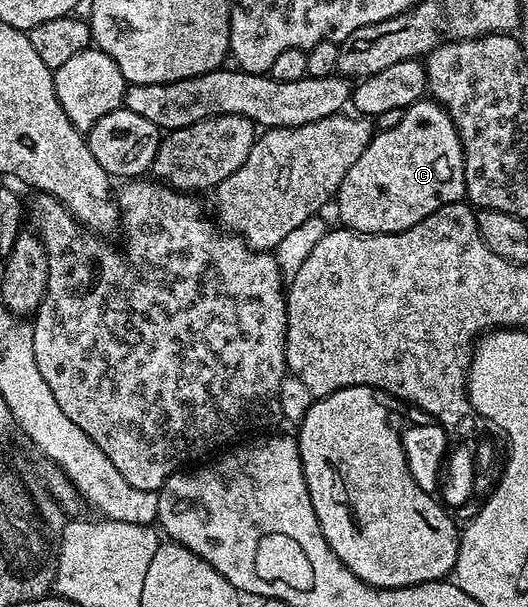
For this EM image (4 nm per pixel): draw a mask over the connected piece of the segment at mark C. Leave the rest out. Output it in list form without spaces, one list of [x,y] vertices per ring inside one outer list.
[[[423,98],[403,111],[400,122],[392,130],[384,130],[371,135],[368,146],[352,170],[344,174],[336,193],[338,216],[345,227],[353,232],[368,234],[392,234],[403,232],[416,222],[428,218],[440,206],[457,204],[466,194],[466,175],[464,174],[464,154],[456,126],[446,109],[433,98]]]

